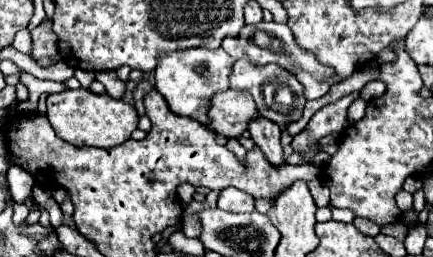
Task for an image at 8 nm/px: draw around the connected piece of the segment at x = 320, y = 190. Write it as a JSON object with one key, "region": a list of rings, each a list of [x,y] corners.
{"region":[[[311,180],[309,182],[309,190],[313,194],[313,200],[317,206],[327,206],[329,204],[329,188],[321,182],[321,180]]]}

